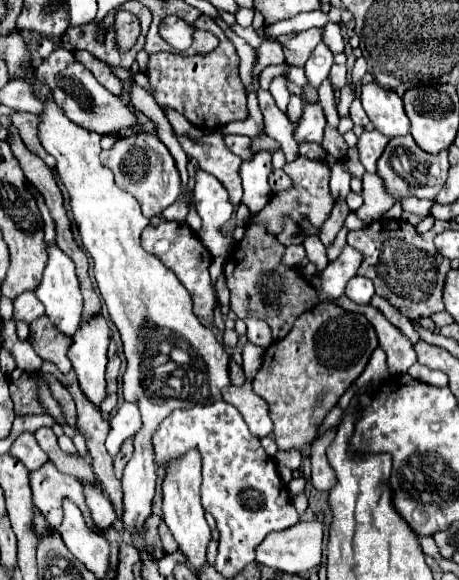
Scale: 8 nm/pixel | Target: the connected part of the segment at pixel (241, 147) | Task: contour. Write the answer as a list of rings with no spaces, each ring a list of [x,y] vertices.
[[[225,136],[225,144],[231,152],[241,156],[243,160],[251,160],[255,152],[251,150],[251,138],[249,136]]]

